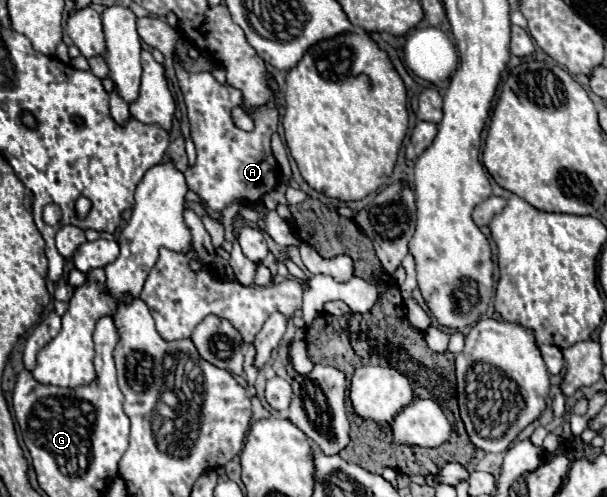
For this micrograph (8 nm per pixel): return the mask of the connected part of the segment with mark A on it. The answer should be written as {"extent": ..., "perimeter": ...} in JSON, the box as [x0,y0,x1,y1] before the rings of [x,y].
{"extent":[174,62,278,212],"perimeter":[[[174,62],[174,68],[188,108],[192,140],[196,144],[198,154],[196,166],[190,166],[184,172],[188,188],[194,190],[216,212],[222,212],[222,208],[232,200],[240,200],[242,204],[260,202],[262,194],[276,188],[278,180],[278,164],[270,150],[270,138],[278,126],[276,106],[268,104],[264,108],[250,112],[256,130],[238,130],[230,114],[234,106],[242,106],[242,94],[236,88],[220,86],[210,72],[190,74],[182,70],[180,62]]]}

